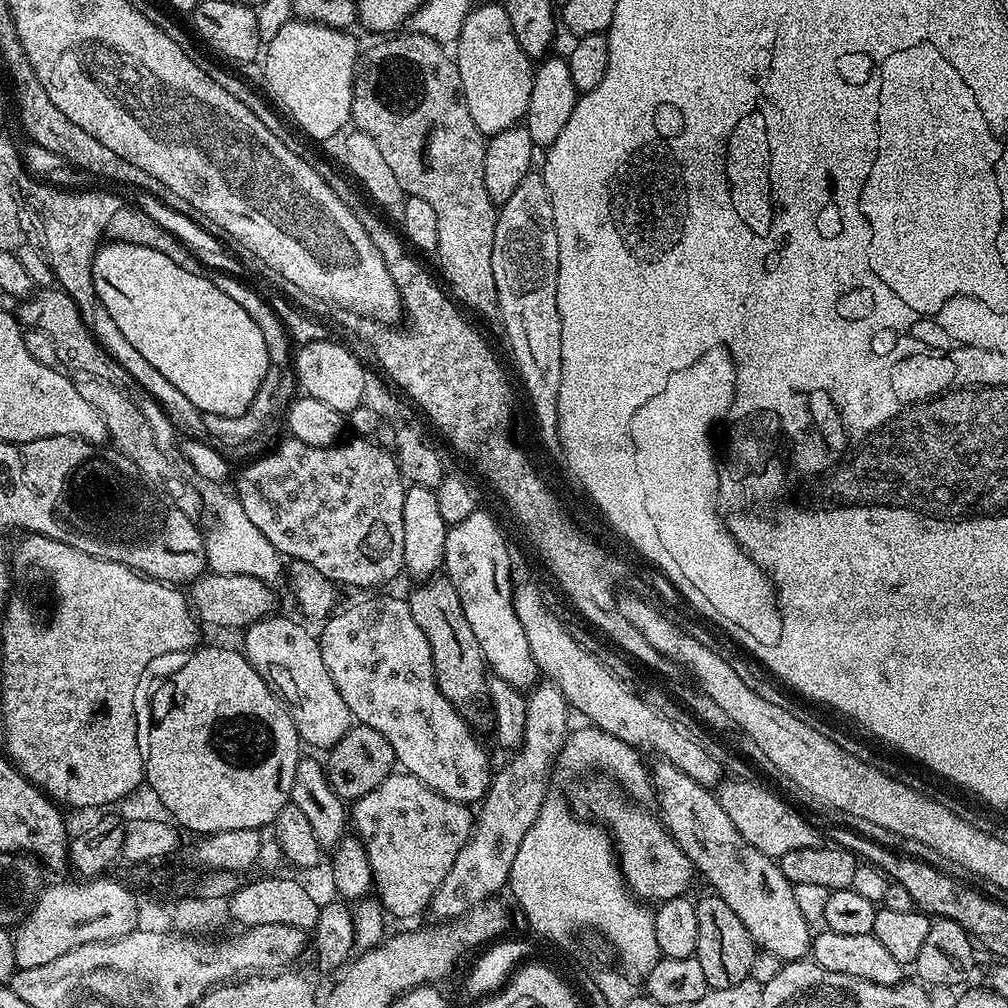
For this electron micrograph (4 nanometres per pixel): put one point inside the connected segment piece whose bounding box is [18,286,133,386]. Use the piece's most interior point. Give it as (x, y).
(49, 308)

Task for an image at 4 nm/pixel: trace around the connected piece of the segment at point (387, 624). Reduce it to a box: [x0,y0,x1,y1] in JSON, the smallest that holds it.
[318,594,494,805]

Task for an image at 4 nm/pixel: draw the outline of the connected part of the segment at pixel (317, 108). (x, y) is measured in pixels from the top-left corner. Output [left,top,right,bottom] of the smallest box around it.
[262,18,358,141]

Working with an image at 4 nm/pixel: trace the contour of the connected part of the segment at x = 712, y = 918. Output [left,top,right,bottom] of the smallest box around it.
[695,894,758,989]

